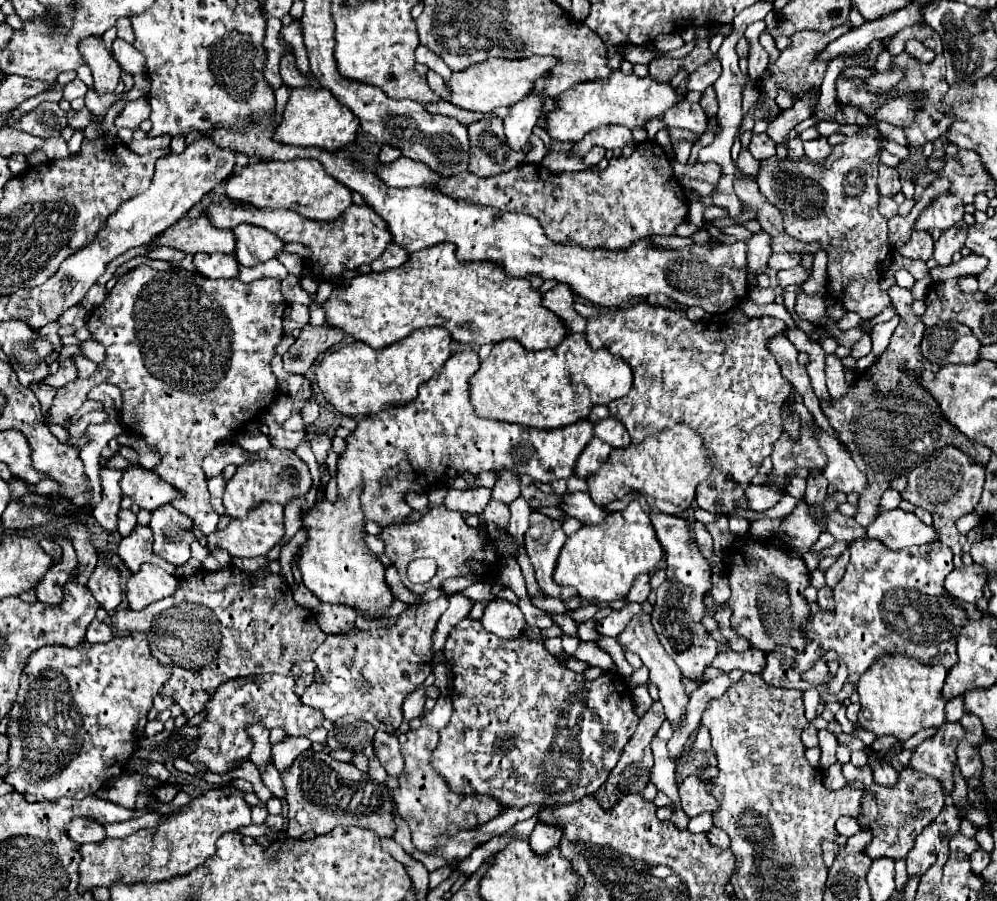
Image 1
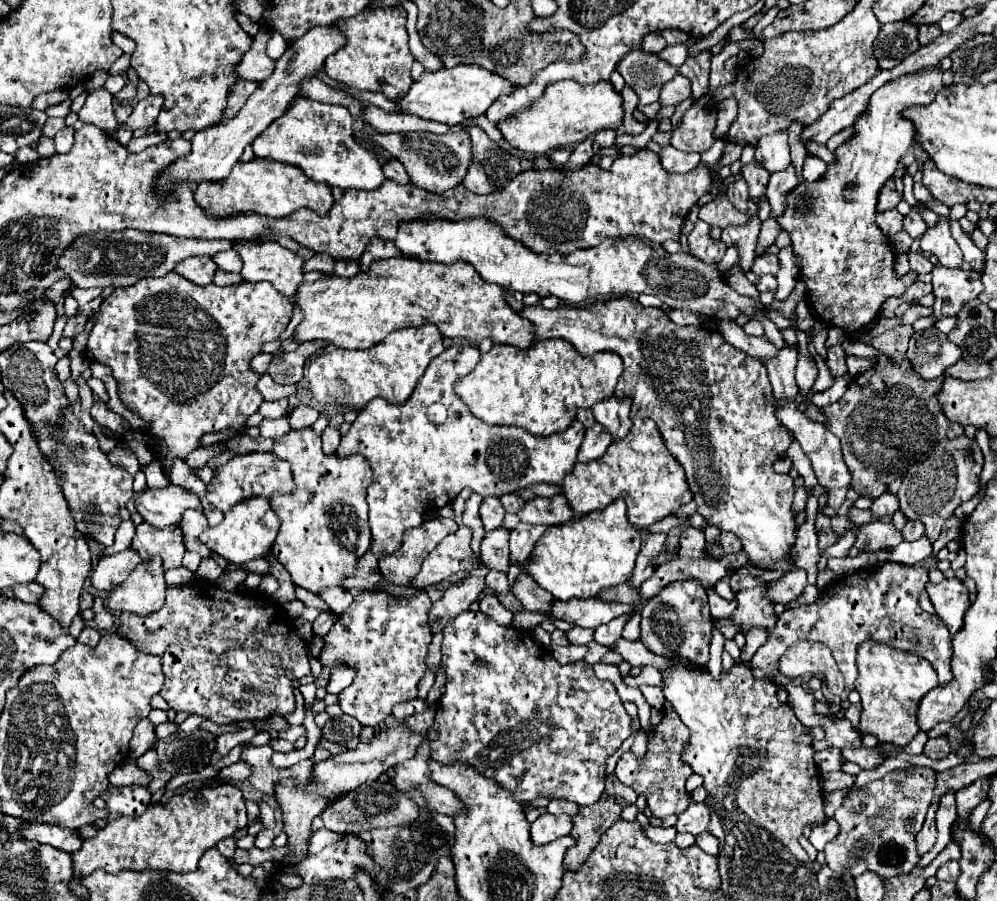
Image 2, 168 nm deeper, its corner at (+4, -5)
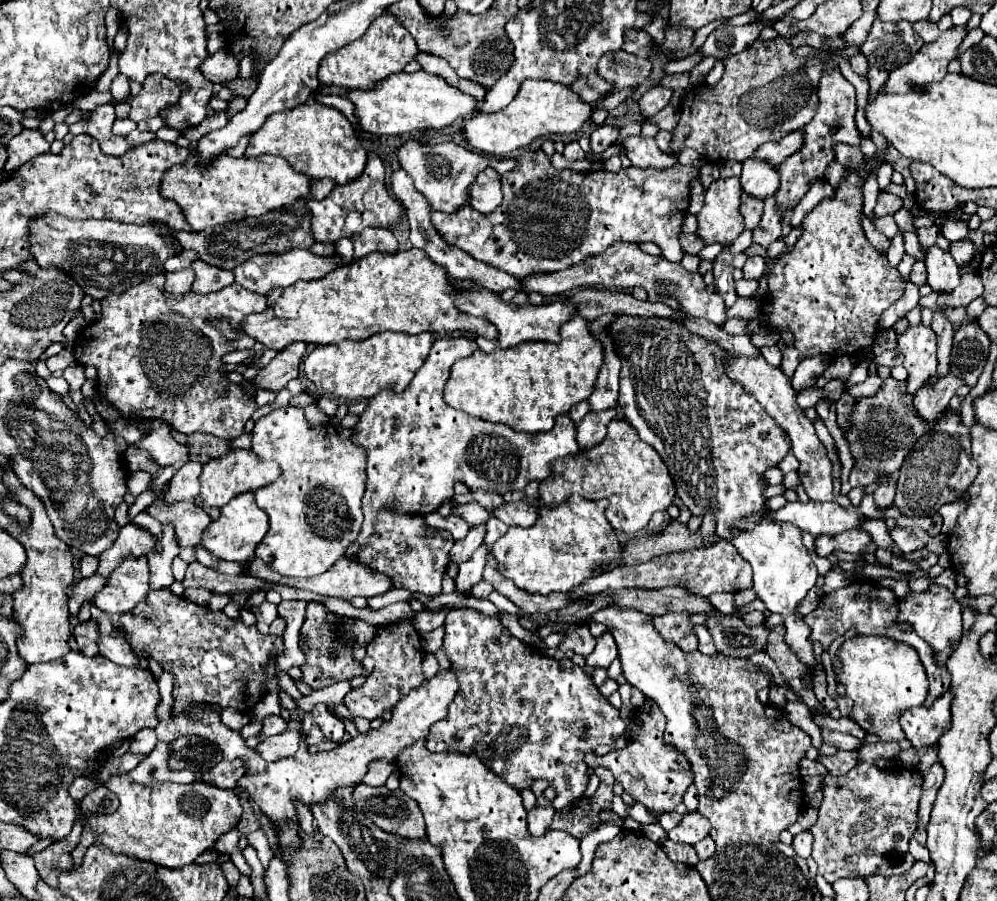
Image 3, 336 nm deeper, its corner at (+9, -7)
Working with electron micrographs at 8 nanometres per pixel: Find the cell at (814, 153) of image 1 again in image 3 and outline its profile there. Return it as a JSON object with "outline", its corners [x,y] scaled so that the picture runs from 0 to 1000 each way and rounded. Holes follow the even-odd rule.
{"outline":[[[817,200],[817,202],[813,202],[811,213],[805,218],[805,222],[797,229],[797,233],[795,233],[795,238],[793,238],[793,244],[791,244],[793,253],[799,253],[799,251],[803,249],[803,244],[805,244],[823,222],[827,222],[827,220],[831,220],[831,218],[836,218],[836,209],[831,206],[831,202],[827,202],[827,200]]]}

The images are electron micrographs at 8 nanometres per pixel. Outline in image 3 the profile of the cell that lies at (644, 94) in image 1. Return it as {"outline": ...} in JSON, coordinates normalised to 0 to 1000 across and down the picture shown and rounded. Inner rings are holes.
{"outline":[[[525,89],[515,113],[511,113],[505,122],[494,127],[478,124],[462,138],[462,147],[468,160],[478,164],[480,169],[507,173],[531,162],[539,151],[581,147],[587,138],[591,138],[591,131],[593,118],[587,115],[579,104],[575,104],[571,95],[549,89]]]}

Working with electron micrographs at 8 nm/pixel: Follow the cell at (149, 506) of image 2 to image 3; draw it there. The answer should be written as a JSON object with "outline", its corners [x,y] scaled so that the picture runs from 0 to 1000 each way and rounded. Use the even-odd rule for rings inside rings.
{"outline":[[[161,555],[161,562],[151,562],[149,568],[159,579],[172,579],[176,584],[176,593],[180,597],[180,619],[186,624],[196,624],[196,608],[202,606],[202,593],[212,582],[212,575],[190,557],[178,557],[178,559],[165,559]]]}

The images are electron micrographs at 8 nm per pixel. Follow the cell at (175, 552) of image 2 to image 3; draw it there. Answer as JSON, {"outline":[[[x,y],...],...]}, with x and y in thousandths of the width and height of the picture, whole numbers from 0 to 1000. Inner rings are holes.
{"outline":[[[135,582],[123,584],[115,604],[99,617],[99,639],[107,642],[117,630],[117,624],[121,624],[127,617],[147,617],[153,610],[156,600],[157,597],[151,590]]]}

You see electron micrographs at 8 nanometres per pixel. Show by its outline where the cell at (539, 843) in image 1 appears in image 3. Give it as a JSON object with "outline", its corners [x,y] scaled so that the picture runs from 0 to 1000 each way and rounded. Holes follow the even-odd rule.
{"outline":[[[537,895],[529,901],[529,919],[535,928],[545,928],[555,910],[555,895]]]}

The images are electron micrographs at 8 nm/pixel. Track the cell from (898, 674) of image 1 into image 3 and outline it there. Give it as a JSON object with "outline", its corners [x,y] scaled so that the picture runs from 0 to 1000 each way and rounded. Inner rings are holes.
{"outline":[[[858,706],[842,719],[840,728],[844,733],[844,744],[840,746],[836,741],[836,746],[856,777],[852,797],[868,812],[880,815],[884,821],[906,821],[908,815],[902,806],[902,795],[910,786],[924,784],[932,761],[920,724],[912,715],[890,706]]]}

